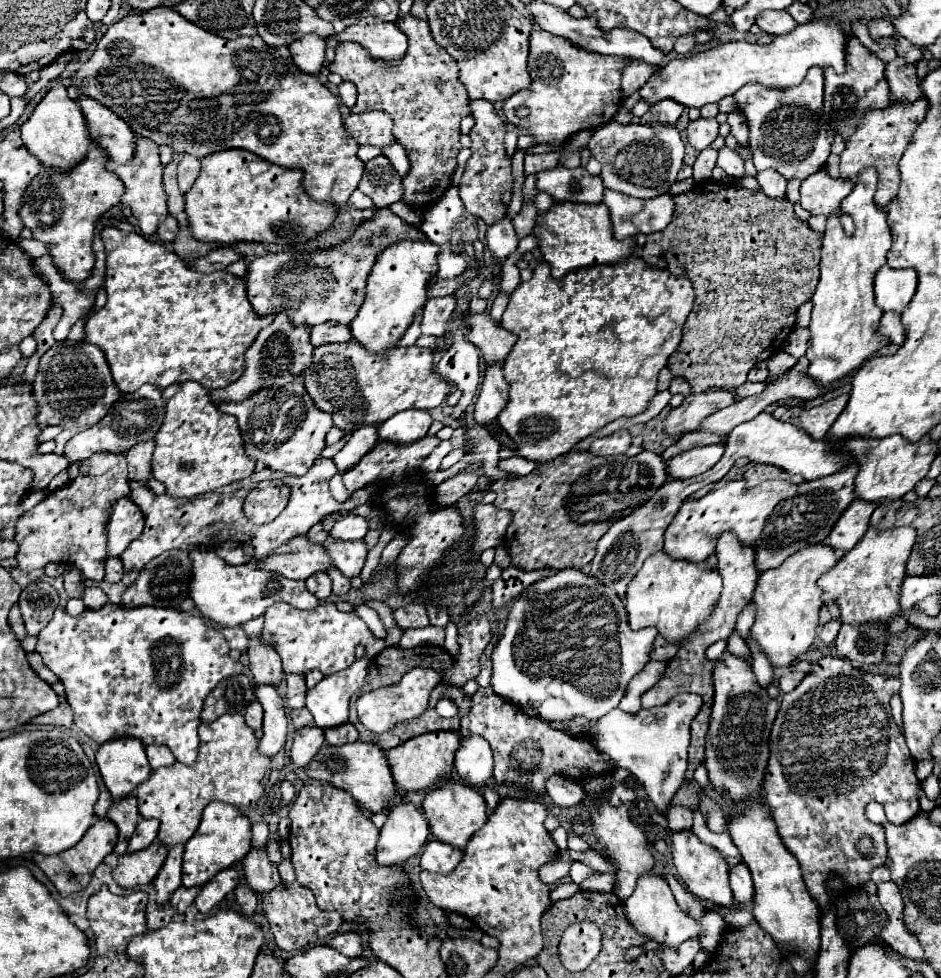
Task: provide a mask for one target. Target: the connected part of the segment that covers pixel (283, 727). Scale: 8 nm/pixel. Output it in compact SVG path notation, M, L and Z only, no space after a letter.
M257 686L255 696L261 702L265 716L263 716L263 738L259 740L259 750L267 758L275 756L279 750L285 748L289 720L283 706L281 696L273 686Z

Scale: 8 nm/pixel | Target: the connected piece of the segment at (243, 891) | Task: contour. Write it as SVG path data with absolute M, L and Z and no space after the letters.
M239 886L235 890L235 900L241 908L241 912L245 916L253 916L255 914L255 908L257 908L257 894L253 890L249 890L249 886Z

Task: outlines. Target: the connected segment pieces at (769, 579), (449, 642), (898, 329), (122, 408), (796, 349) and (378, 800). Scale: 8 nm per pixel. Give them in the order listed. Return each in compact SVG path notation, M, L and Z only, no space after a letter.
M807 546L783 562L779 568L765 570L753 592L753 606L757 610L755 624L751 628L751 638L759 650L769 658L773 666L791 666L795 660L809 650L817 636L819 608L823 604L823 590L817 586L819 576L829 572L837 564L837 554L833 548Z
M449 624L445 628L445 644L443 644L443 648L451 654L451 658L457 658L457 654L459 654L459 634L457 634L455 624Z
M885 314L885 316L881 318L879 332L881 332L883 336L887 336L887 338L891 340L891 344L901 346L903 338L905 338L905 332L903 332L903 326L901 326L901 316L899 316L899 314Z
M143 384L135 392L121 394L121 398L111 406L109 414L101 422L73 436L65 444L65 456L69 458L69 462L75 462L85 460L95 452L127 452L131 446L155 438L155 434L163 424L163 414L165 414L163 390L157 388L155 384Z
M795 327L781 348L795 358L800 358L806 353L809 336L808 328Z
M353 742L345 746L323 746L313 762L305 768L305 774L313 780L333 784L345 792L351 794L351 798L357 802L359 808L369 812L389 812L393 806L393 800L399 792L397 782L393 780L389 762L385 758L385 752L375 744L365 742Z

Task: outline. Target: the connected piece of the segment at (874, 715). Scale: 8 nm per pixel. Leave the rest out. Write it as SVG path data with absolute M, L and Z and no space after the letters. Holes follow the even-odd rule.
M825 656L815 662L813 670L803 678L803 682L781 700L779 714L769 738L771 758L763 780L765 802L771 810L771 818L777 824L777 832L785 848L797 858L801 866L809 894L823 910L831 908L837 900L837 894L829 888L831 876L837 876L845 888L859 888L869 880L873 868L885 866L887 862L885 828L865 818L865 806L873 800L879 802L885 808L887 820L897 826L907 824L921 812L921 784L915 776L915 760L911 758L905 738L897 728L889 708L889 698L899 692L899 686L899 678L859 672L843 658ZM861 834L873 836L877 846L877 854L873 858L863 858L855 850L855 842Z

